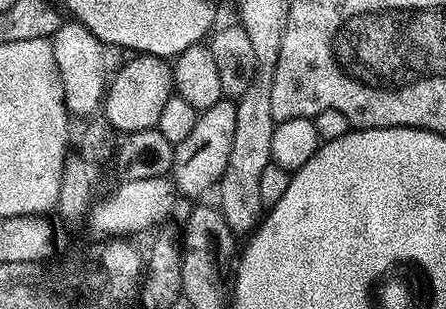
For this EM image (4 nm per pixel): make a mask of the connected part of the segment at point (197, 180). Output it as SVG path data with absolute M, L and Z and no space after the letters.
M223 99L212 107L201 110L196 127L192 127L188 139L176 146L172 180L175 190L186 197L198 197L215 188L228 167L228 155L232 155L232 135L236 135L236 104Z

